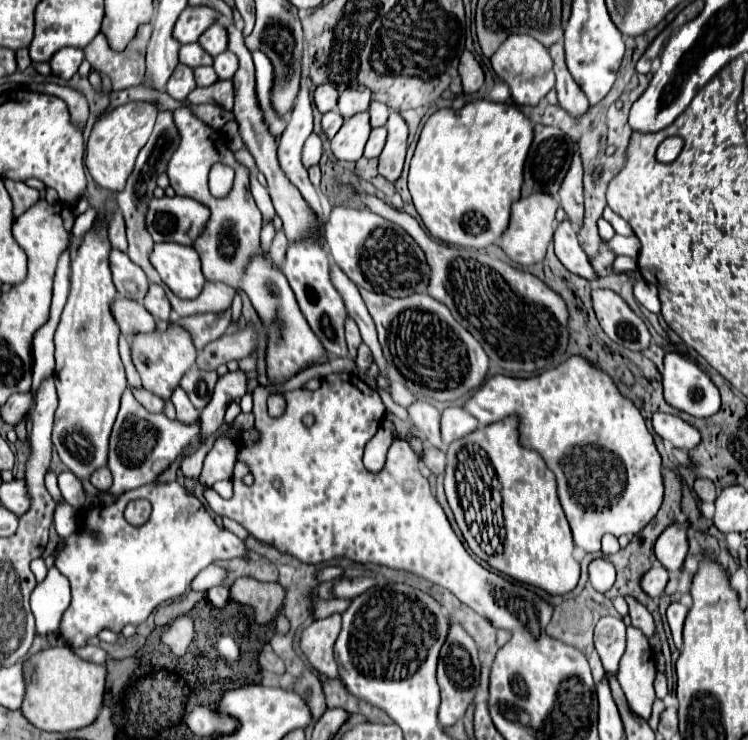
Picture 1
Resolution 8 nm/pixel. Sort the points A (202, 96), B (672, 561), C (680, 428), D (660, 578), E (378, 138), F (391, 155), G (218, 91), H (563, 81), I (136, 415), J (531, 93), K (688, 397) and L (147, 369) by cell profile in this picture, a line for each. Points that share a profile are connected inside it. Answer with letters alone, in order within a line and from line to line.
A G
B
C
D
E
F
H
I
J
K
L

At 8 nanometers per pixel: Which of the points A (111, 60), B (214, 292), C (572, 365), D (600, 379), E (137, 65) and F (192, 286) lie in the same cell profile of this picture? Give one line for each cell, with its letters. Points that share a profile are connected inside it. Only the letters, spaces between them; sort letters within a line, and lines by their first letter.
A E
B
C D
F

